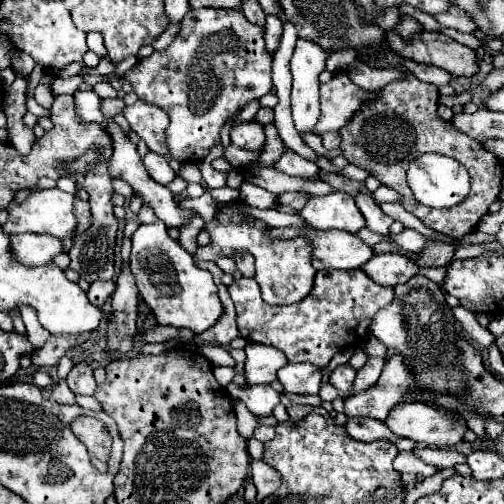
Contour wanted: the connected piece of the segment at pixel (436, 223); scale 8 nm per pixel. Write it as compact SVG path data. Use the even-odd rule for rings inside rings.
M405 72L405 78L399 82L389 82L379 90L375 100L361 104L361 110L353 114L351 122L339 130L341 134L341 152L349 160L349 164L361 166L369 170L381 184L395 188L403 198L403 206L407 212L415 214L425 226L433 228L439 234L449 236L451 240L461 240L465 234L473 232L479 220L487 214L489 204L499 198L501 180L503 180L503 166L499 158L485 150L481 142L475 138L459 132L453 124L445 122L437 114L437 86L419 80L413 72ZM425 152L439 152L451 158L461 160L469 174L471 174L471 194L457 206L447 209L427 208L421 206L407 184L407 166L415 158L423 156Z

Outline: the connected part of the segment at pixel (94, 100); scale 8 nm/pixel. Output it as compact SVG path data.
M75 92L77 114L85 122L101 122L103 114L99 110L99 96L95 92Z

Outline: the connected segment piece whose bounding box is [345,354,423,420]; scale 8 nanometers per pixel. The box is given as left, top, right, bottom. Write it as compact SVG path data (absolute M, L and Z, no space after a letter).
M399 354L387 358L381 376L373 388L345 398L345 414L349 418L385 420L389 410L403 400L415 400L409 390L423 390L405 368Z

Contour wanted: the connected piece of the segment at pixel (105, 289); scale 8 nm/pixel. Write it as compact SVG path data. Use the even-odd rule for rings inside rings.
M97 280L91 284L89 292L87 292L87 298L89 302L93 302L93 306L101 306L115 290L115 282L103 282L103 280Z

